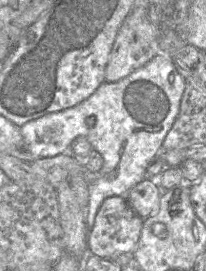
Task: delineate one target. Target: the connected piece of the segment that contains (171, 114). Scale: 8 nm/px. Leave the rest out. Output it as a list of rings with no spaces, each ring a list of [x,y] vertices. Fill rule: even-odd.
[[[160,51],[147,64],[127,77],[116,82],[104,81],[93,94],[79,104],[62,111],[45,114],[20,127],[24,148],[35,157],[54,157],[69,153],[71,143],[79,136],[86,137],[92,149],[101,154],[103,166],[96,180],[89,185],[89,204],[86,216],[88,233],[93,228],[97,212],[106,198],[126,196],[132,187],[146,178],[148,165],[162,148],[162,143],[177,118],[185,86],[186,81],[177,71],[172,54]]]

